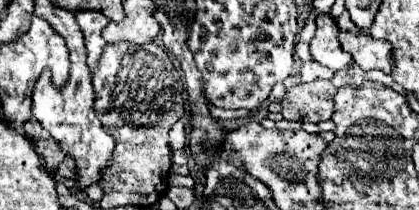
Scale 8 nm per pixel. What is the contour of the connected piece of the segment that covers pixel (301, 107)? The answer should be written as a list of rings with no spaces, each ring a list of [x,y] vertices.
[[[318,79],[312,83],[300,83],[286,91],[282,105],[282,117],[290,121],[326,121],[334,113],[334,93],[336,87],[326,81]]]

